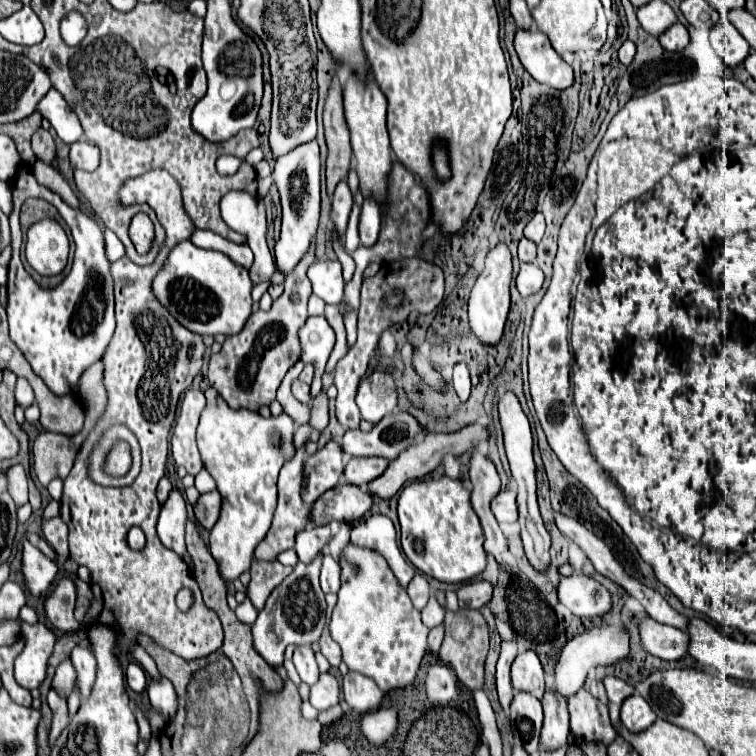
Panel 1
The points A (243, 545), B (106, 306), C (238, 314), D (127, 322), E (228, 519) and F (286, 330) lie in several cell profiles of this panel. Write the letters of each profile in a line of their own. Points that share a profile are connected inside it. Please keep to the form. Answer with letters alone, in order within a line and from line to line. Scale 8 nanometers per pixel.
A E
B
C
D
F

